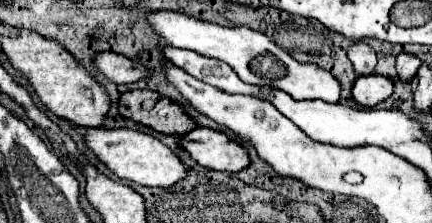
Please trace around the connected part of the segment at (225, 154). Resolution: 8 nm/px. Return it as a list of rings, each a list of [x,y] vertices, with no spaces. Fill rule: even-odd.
[[[195,127],[179,137],[179,149],[187,151],[201,167],[215,171],[241,171],[249,165],[247,151],[225,133]]]

